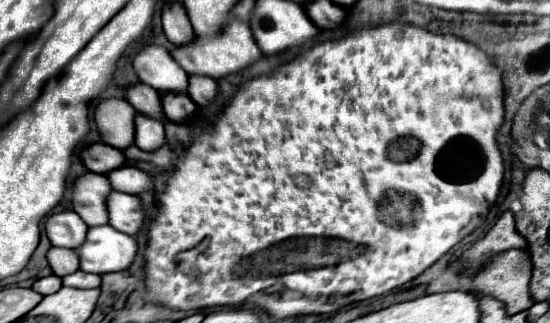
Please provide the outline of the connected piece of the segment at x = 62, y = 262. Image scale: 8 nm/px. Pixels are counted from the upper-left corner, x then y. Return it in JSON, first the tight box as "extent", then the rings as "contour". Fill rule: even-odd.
{"extent":[46,247,78,277],"contour":[[[50,247],[46,253],[46,259],[54,271],[54,275],[64,277],[70,275],[78,269],[78,257],[72,249],[60,249],[60,247]]]}

